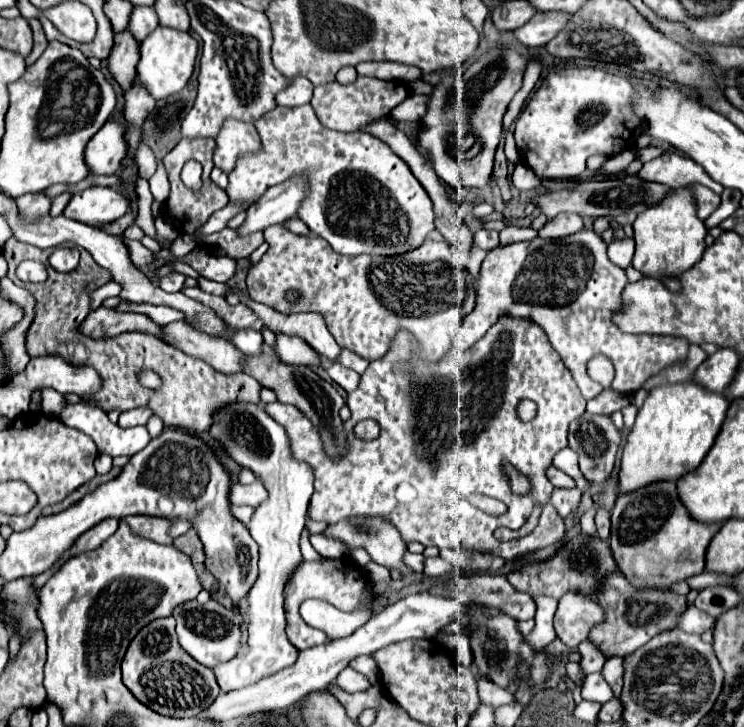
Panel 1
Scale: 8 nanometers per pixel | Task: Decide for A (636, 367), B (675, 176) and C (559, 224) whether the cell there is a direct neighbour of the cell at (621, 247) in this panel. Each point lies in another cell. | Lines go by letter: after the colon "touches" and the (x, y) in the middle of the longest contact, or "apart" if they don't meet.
A: touches (612, 261)
B: apart
C: apart

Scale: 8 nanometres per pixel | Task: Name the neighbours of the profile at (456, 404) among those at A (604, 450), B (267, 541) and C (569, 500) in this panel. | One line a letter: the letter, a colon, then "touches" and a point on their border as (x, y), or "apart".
A: touches (569, 425)
B: touches (291, 455)
C: touches (554, 506)

